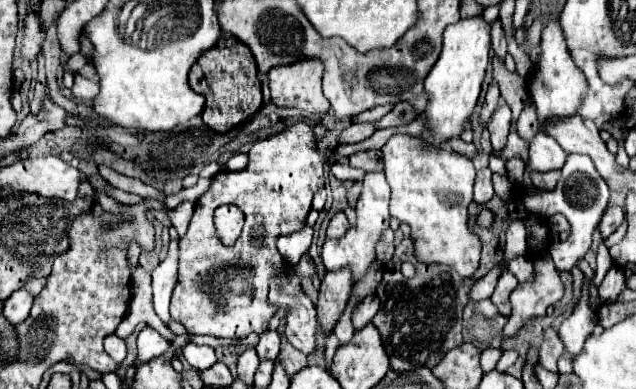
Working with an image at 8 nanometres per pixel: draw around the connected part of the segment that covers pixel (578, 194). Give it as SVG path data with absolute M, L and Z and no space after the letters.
M568 154L566 164L562 168L562 178L552 192L536 190L534 186L528 186L522 192L522 202L524 202L524 208L528 212L532 212L532 214L543 213L545 218L557 213L564 214L568 218L568 222L572 224L570 238L564 242L564 246L550 248L550 256L552 256L552 260L560 272L570 272L578 264L578 260L584 258L584 254L588 252L588 248L592 244L592 232L596 230L596 226L598 226L598 222L606 210L608 196L610 196L610 190L608 190L606 182L594 170L594 164L590 162L590 158L580 156L580 154Z

